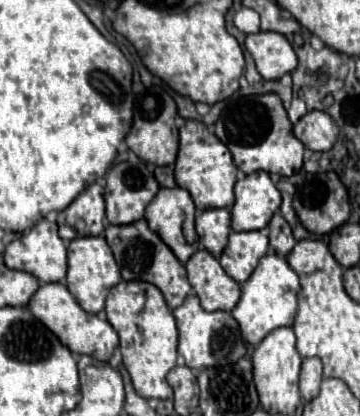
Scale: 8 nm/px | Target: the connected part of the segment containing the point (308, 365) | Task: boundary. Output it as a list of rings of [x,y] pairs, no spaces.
[[[305,358],[299,376],[299,390],[305,400],[313,400],[319,394],[319,384],[323,380],[321,360],[319,358]]]

